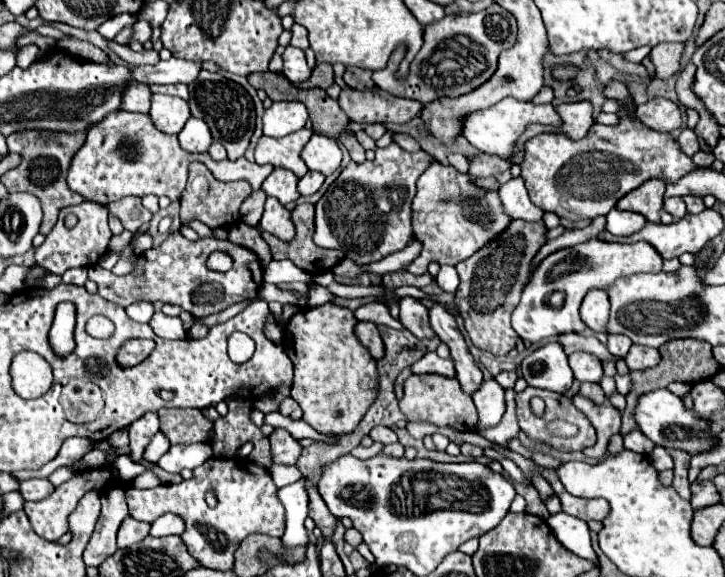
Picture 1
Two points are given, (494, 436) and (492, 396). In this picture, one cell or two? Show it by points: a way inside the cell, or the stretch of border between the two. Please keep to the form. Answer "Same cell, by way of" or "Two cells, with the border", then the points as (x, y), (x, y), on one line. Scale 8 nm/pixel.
Two cells, with the border (480, 435), (481, 432), (484, 432), (489, 428), (497, 427), (501, 423), (501, 420), (503, 419), (506, 410), (504, 389)

